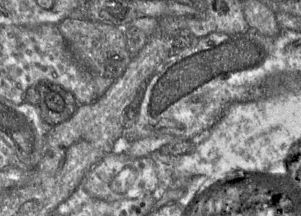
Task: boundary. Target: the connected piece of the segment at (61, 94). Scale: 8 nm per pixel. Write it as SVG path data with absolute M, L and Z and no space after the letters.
M39 82L29 87L24 101L38 105L42 118L49 126L68 120L79 107L70 91L50 82Z

